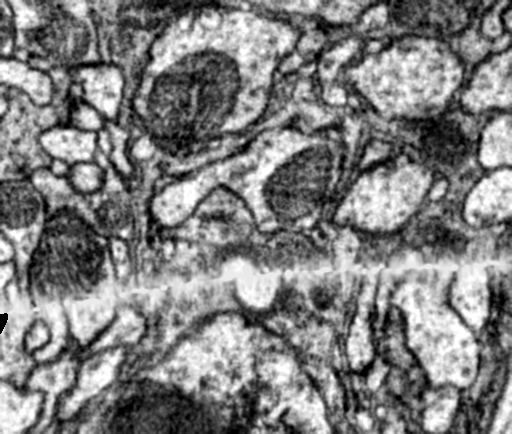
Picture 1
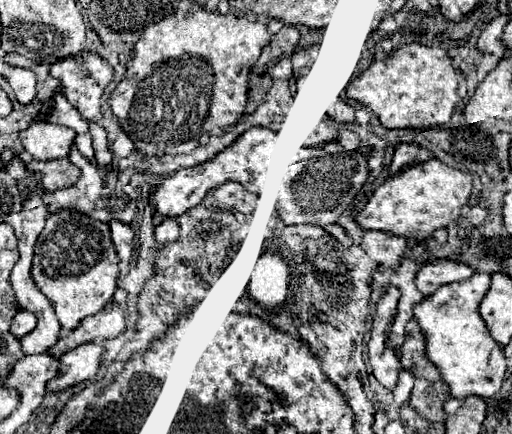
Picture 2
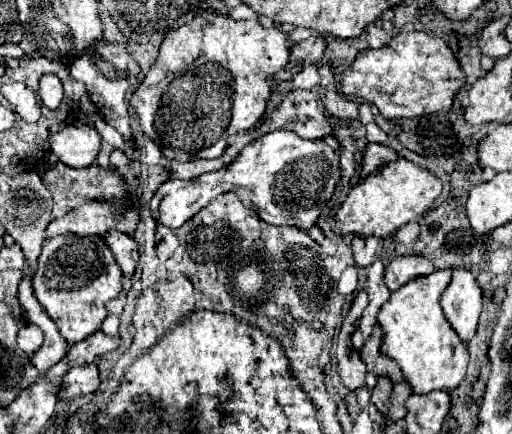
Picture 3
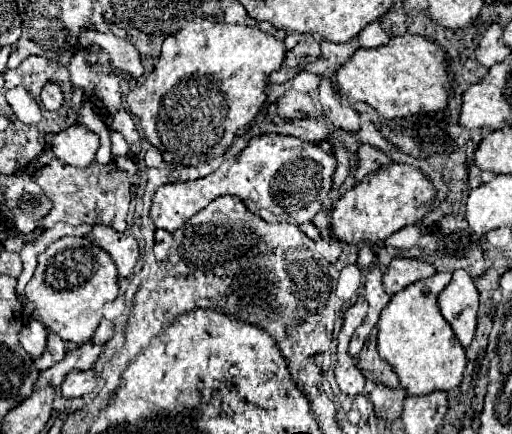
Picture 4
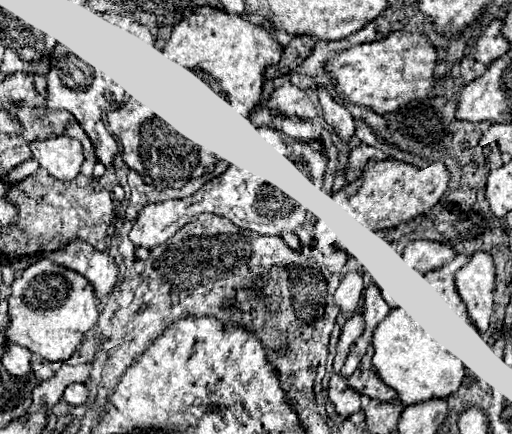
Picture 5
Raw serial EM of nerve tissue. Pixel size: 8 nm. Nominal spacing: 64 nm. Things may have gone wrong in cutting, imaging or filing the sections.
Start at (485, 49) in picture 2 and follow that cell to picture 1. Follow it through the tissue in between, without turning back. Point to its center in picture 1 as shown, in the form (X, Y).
(491, 23)

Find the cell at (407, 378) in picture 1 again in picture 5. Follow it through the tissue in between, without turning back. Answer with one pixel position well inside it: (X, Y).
(383, 418)

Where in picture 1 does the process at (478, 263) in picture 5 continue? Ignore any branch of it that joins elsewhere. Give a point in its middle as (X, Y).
(471, 293)

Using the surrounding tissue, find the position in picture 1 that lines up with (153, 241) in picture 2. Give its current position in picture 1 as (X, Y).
(148, 255)

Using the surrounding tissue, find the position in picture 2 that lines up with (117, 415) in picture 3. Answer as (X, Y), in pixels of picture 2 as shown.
(116, 403)

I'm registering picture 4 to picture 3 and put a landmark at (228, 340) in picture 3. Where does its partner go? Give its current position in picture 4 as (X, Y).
(228, 340)

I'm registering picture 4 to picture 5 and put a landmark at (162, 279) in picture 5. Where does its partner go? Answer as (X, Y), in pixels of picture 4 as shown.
(178, 264)

